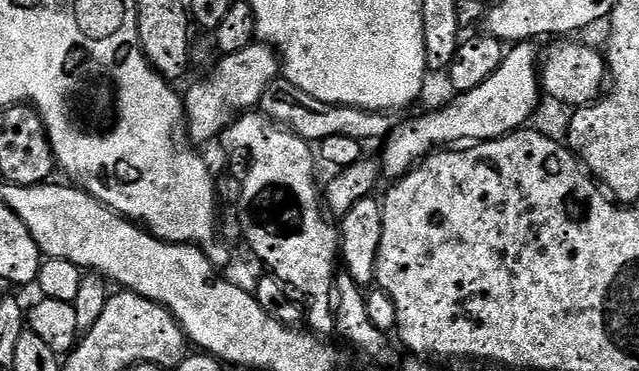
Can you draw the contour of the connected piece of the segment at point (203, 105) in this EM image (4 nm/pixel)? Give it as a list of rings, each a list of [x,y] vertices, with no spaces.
[[[252,44],[249,48],[241,48],[241,52],[222,55],[218,60],[220,62],[208,78],[193,83],[187,94],[185,90],[185,134],[192,143],[211,142],[214,138],[216,141],[236,116],[258,107],[265,88],[269,88],[281,74],[281,59],[266,44]]]

